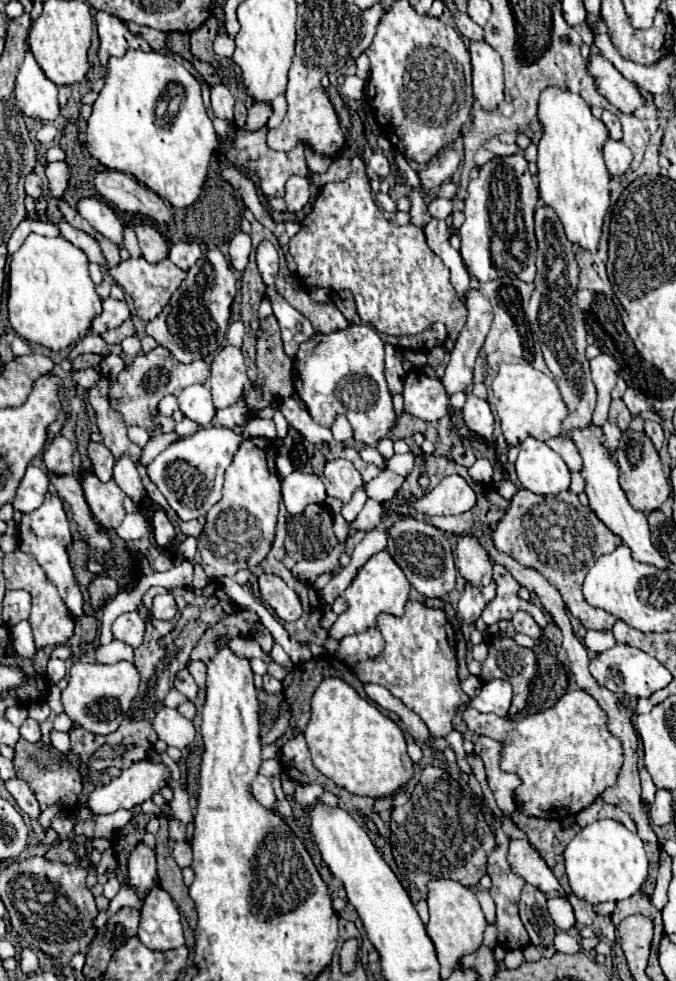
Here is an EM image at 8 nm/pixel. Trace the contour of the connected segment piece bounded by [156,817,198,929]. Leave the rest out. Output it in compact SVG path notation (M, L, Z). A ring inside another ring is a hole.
M158 817L158 819L160 819L160 831L156 833L158 881L160 881L160 887L166 893L170 893L170 897L174 899L174 903L184 911L188 925L194 929L196 921L198 921L196 909L194 909L194 901L190 899L188 887L182 881L182 869L170 857L170 847L168 847L168 817Z

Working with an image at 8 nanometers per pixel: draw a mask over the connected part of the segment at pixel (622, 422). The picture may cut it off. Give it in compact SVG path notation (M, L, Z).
M621 398L612 399L610 403L608 421L620 427L620 431L626 431L632 421L631 413Z

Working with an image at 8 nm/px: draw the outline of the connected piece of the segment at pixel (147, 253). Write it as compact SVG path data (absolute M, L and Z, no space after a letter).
M140 223L140 225L134 227L134 231L136 231L138 243L140 243L142 257L148 263L160 263L162 259L168 257L168 245L166 245L166 241L162 239L162 235L152 225Z

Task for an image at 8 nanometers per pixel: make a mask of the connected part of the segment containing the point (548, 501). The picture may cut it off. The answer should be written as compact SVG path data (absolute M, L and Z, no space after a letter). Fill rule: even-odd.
M518 489L508 503L510 507L492 531L494 547L500 553L514 557L518 563L542 573L548 583L560 591L570 613L586 629L612 629L618 619L608 611L586 603L582 595L582 579L586 577L590 563L620 547L622 539L618 539L618 535L614 535L594 515L594 511L584 507L570 491L562 491L558 495L536 495L528 489Z

